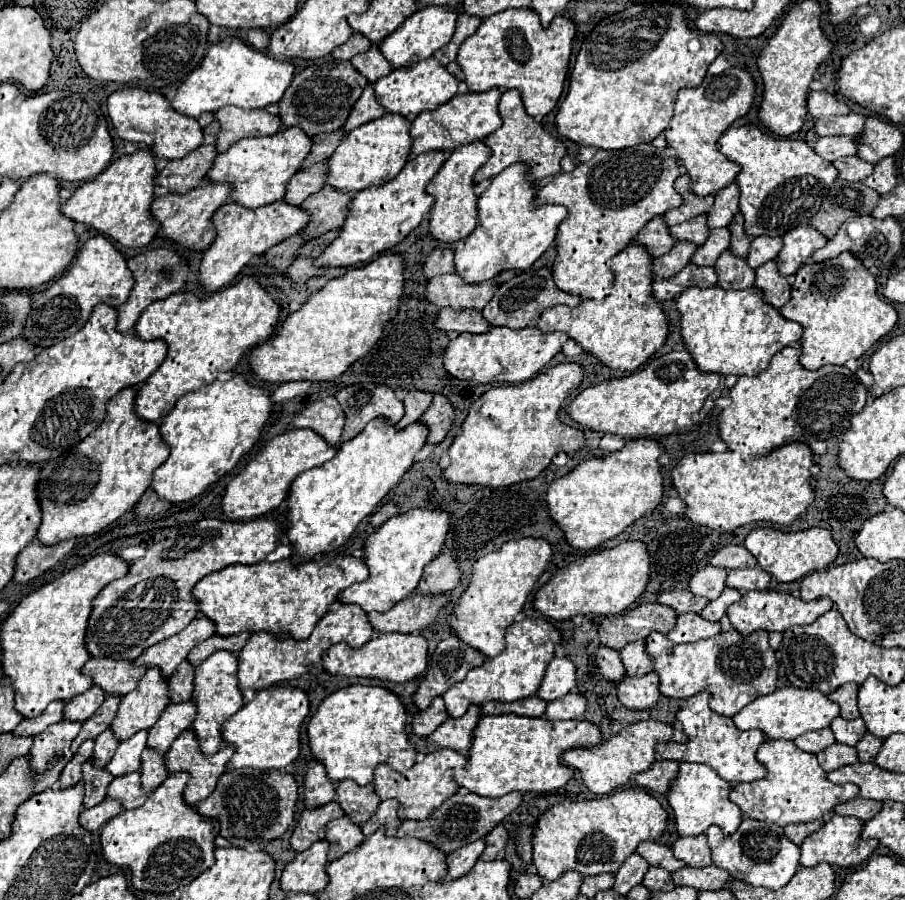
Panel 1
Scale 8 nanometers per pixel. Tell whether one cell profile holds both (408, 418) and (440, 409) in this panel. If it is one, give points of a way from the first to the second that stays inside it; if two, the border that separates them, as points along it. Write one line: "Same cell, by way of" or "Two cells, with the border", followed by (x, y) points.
Two cells, with the border (419, 422), (419, 419), (423, 416), (423, 413), (425, 413), (425, 411), (431, 406), (434, 394)

